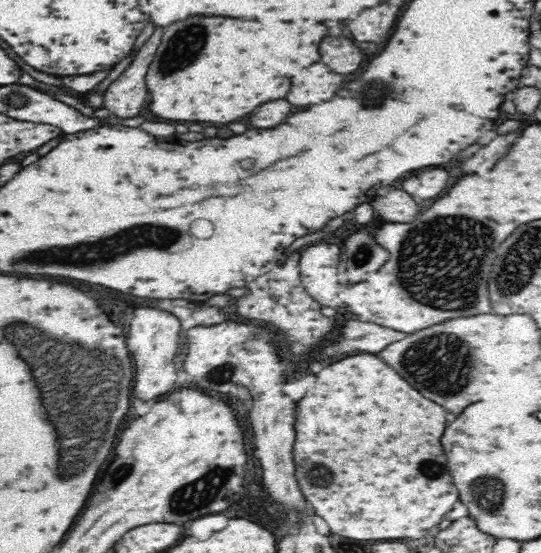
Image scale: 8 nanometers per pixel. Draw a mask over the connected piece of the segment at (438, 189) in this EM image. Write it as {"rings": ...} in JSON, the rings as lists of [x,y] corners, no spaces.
{"rings":[[[444,169],[420,171],[418,175],[402,181],[402,189],[406,189],[410,195],[420,199],[434,199],[446,189],[448,179],[450,175]]]}

